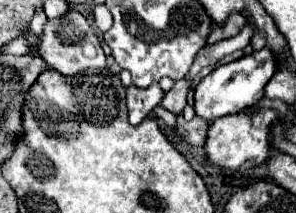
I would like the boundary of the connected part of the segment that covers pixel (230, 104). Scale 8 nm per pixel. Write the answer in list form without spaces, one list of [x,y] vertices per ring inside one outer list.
[[[264,47],[252,55],[244,55],[226,65],[220,65],[210,75],[206,75],[196,87],[196,93],[194,93],[196,115],[212,123],[220,117],[234,115],[244,111],[246,107],[256,105],[264,97],[264,87],[274,73],[276,73],[276,57],[270,47]]]

